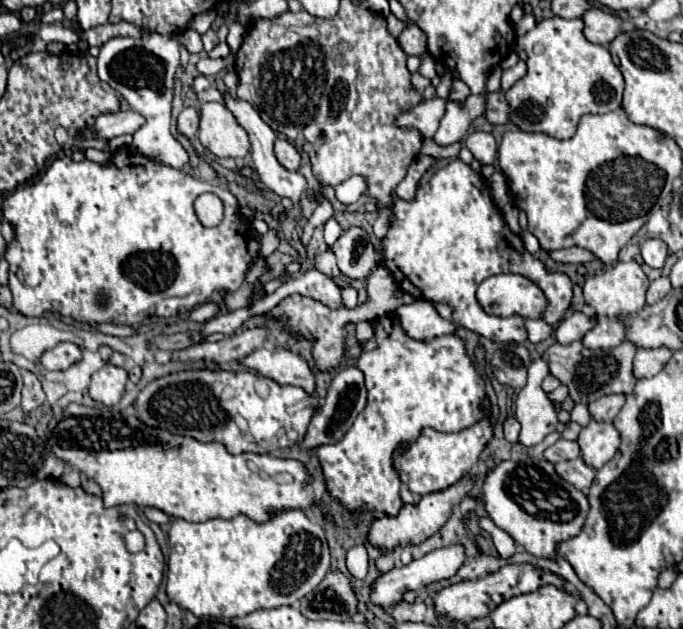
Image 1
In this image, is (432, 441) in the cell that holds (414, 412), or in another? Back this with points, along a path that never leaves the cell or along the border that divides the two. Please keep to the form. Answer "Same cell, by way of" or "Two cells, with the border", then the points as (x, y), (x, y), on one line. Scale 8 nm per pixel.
Two cells, with the border (393, 453), (396, 449), (405, 449), (408, 445), (415, 442), (421, 430), (426, 427), (446, 433), (462, 432), (470, 428)

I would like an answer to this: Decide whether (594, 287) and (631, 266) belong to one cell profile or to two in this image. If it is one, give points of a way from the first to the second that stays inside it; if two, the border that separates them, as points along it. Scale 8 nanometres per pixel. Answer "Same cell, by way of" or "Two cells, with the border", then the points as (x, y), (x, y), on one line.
Same cell, by way of (593, 291), (620, 285)

